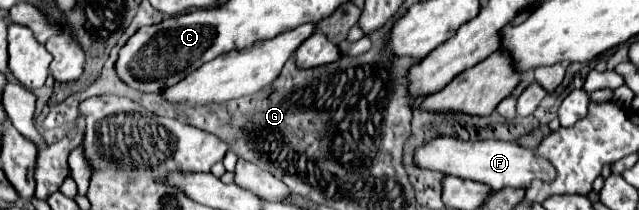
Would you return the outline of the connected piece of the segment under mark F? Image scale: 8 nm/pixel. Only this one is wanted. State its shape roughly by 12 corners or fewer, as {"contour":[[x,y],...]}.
{"contour":[[436,138],[416,150],[428,170],[494,190],[552,182],[556,170],[518,142]]}

